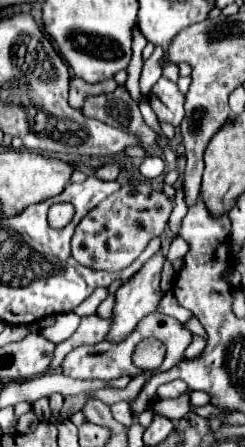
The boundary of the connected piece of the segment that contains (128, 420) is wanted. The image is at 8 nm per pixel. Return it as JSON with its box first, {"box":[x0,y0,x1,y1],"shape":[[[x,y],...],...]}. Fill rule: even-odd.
{"box":[112,404,134,428],"shape":[[[114,404],[114,406],[112,406],[112,414],[114,414],[114,418],[116,418],[118,422],[122,422],[126,428],[130,428],[132,422],[134,422],[134,414],[130,412],[130,404]]]}

